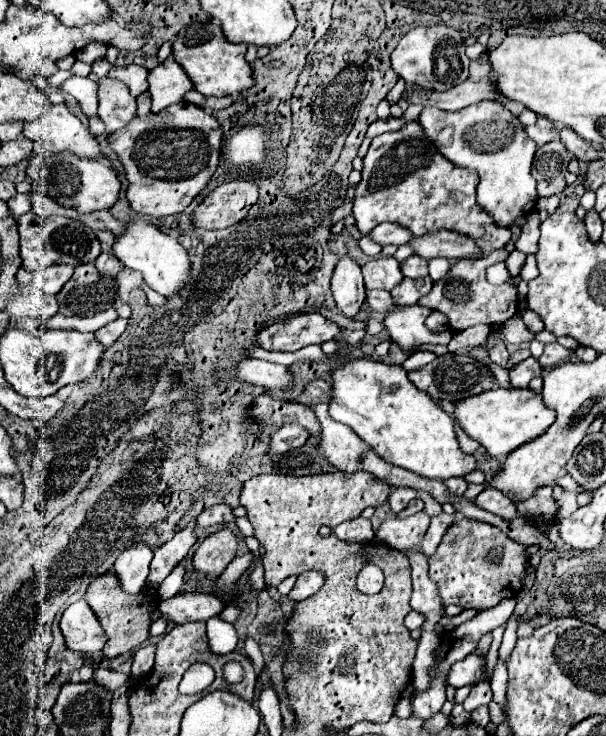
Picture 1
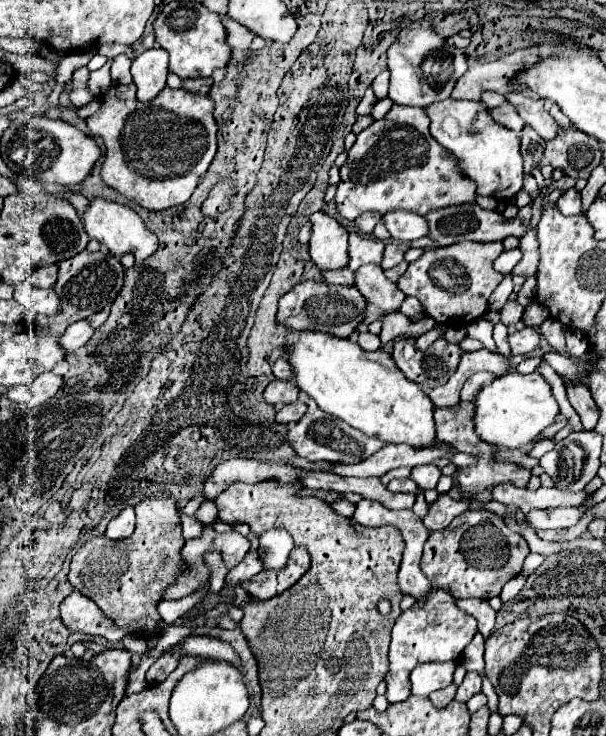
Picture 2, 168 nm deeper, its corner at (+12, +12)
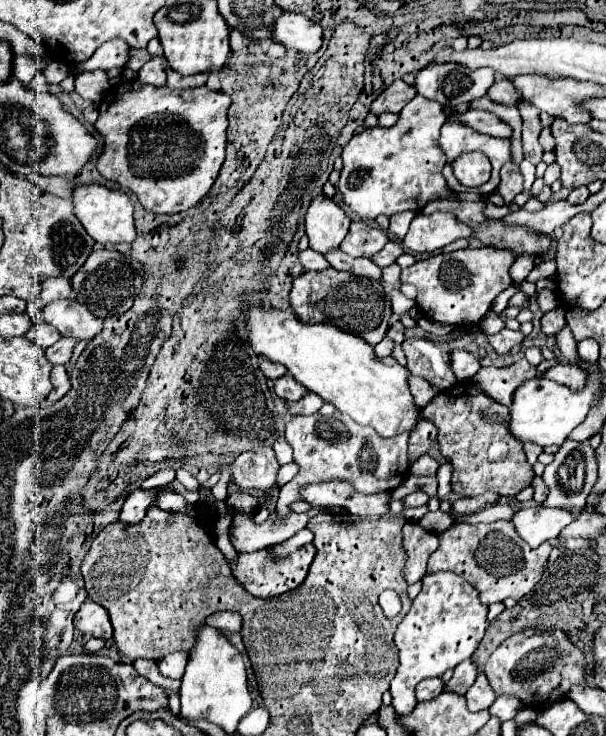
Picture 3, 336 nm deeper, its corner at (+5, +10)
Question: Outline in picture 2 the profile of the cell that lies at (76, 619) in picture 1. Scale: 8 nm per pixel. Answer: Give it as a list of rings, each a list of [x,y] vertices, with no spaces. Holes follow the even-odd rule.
[[[76,590],[62,602],[60,614],[68,630],[102,636],[108,642],[120,642],[132,632],[132,628],[116,628],[92,600]]]

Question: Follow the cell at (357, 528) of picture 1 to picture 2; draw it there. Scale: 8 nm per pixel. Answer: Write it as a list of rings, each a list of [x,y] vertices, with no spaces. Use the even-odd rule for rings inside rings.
[[[336,500],[336,502],[330,502],[330,508],[336,510],[338,514],[346,516],[346,518],[350,518],[352,512],[354,512],[354,504],[348,502],[348,500]]]

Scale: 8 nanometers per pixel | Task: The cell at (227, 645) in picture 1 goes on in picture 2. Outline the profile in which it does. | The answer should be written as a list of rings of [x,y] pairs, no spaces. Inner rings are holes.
[[[188,636],[182,644],[182,650],[184,654],[190,654],[190,656],[204,656],[204,658],[224,658],[224,660],[230,660],[234,664],[238,664],[240,668],[240,660],[236,656],[236,652],[222,640],[218,638],[210,638],[210,636]]]

